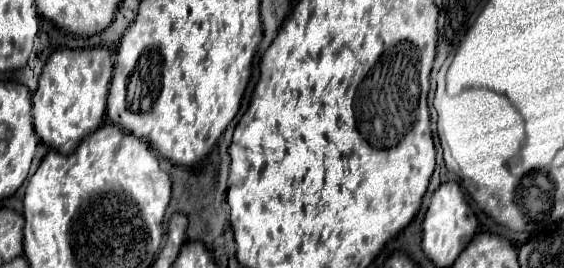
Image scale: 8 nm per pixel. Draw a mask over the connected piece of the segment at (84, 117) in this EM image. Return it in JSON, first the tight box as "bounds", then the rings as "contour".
{"bounds":[33,47,113,155],"contour":[[[107,47],[57,49],[51,53],[33,95],[33,127],[39,139],[61,155],[69,155],[83,137],[103,123],[111,75],[113,61]]]}

